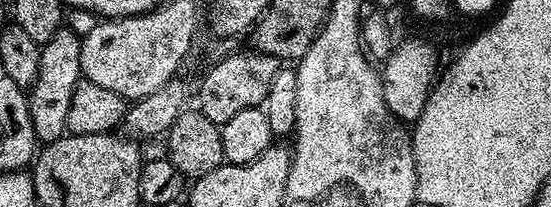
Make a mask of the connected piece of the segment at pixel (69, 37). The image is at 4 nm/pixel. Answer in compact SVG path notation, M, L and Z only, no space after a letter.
M63 28L41 46L37 79L27 90L29 111L38 143L54 142L64 138L67 133L67 112L71 109L71 96L83 80L79 64L81 39L75 32Z

